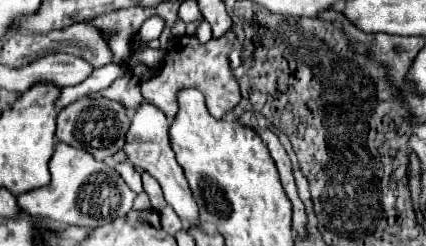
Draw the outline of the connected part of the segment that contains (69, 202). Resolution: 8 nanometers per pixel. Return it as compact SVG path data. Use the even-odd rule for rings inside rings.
M59 144L51 158L51 184L17 196L19 206L33 216L45 216L61 226L97 228L115 218L125 216L137 194L123 182L115 168L95 160L89 152L81 152L69 144Z

